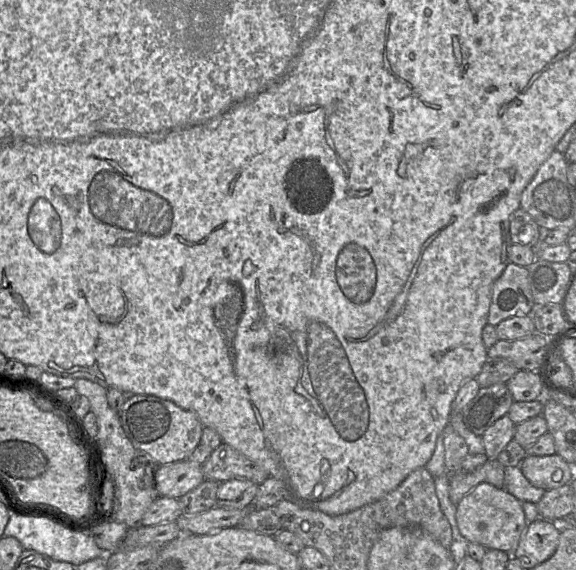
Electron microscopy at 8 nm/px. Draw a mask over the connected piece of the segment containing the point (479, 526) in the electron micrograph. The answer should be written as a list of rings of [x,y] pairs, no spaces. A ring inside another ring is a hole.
[[[483,482],[457,504],[456,521],[461,535],[468,541],[512,554],[528,522],[522,502],[503,488]]]

